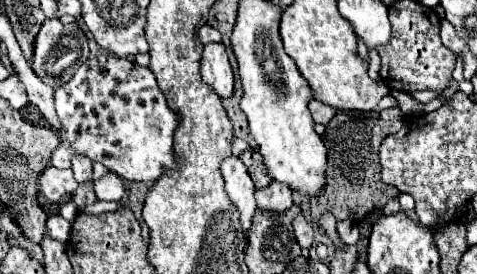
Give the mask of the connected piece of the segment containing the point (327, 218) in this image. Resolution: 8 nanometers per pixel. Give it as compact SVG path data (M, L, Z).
M324 213L322 215L319 226L324 229L325 234L331 238L334 245L338 248L343 248L345 243L340 239L336 230L337 220L331 213Z

